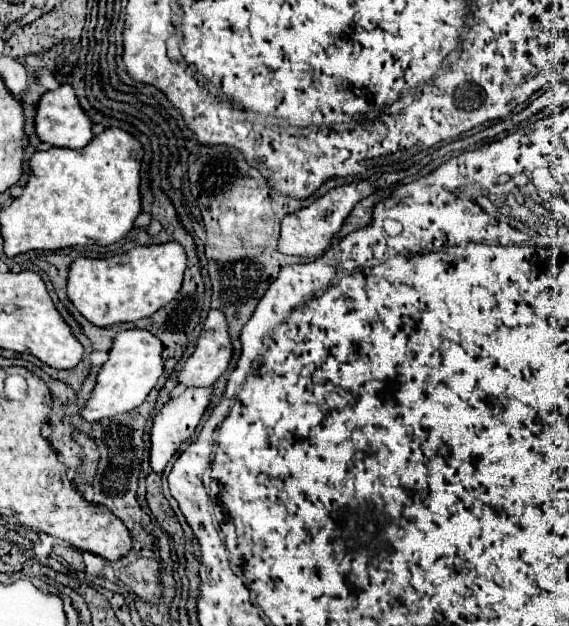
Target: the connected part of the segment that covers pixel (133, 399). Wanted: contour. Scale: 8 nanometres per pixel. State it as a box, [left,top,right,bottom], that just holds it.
[79,329,163,423]

